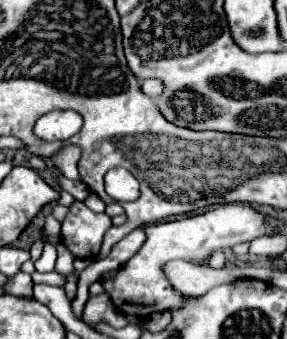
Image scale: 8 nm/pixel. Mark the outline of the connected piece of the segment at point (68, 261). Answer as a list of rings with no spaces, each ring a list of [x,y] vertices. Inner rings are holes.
[[[62,241],[56,243],[56,249],[58,249],[58,259],[56,259],[56,273],[70,273],[79,276],[72,267],[72,261],[74,261],[74,255],[62,245]]]

